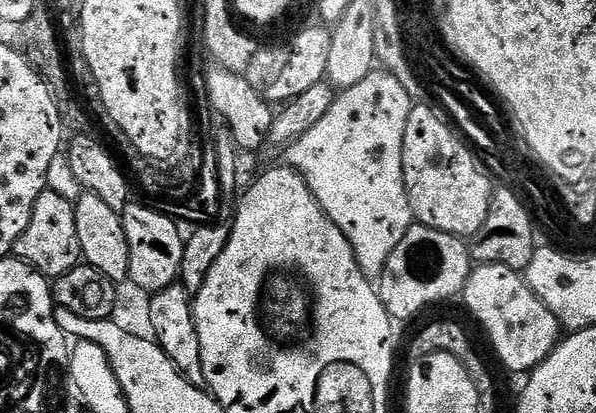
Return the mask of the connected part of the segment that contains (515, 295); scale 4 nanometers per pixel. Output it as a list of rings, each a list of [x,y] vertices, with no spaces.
[[[476,264],[468,275],[461,301],[483,324],[500,363],[515,373],[526,374],[536,369],[561,340],[559,321],[553,311],[549,311],[549,307],[545,307],[545,303],[541,303],[539,296],[527,286],[522,272],[504,265]]]

